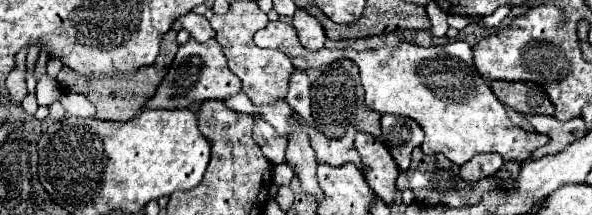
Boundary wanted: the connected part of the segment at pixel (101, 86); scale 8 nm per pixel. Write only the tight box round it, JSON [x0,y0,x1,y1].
[87,30,177,122]

